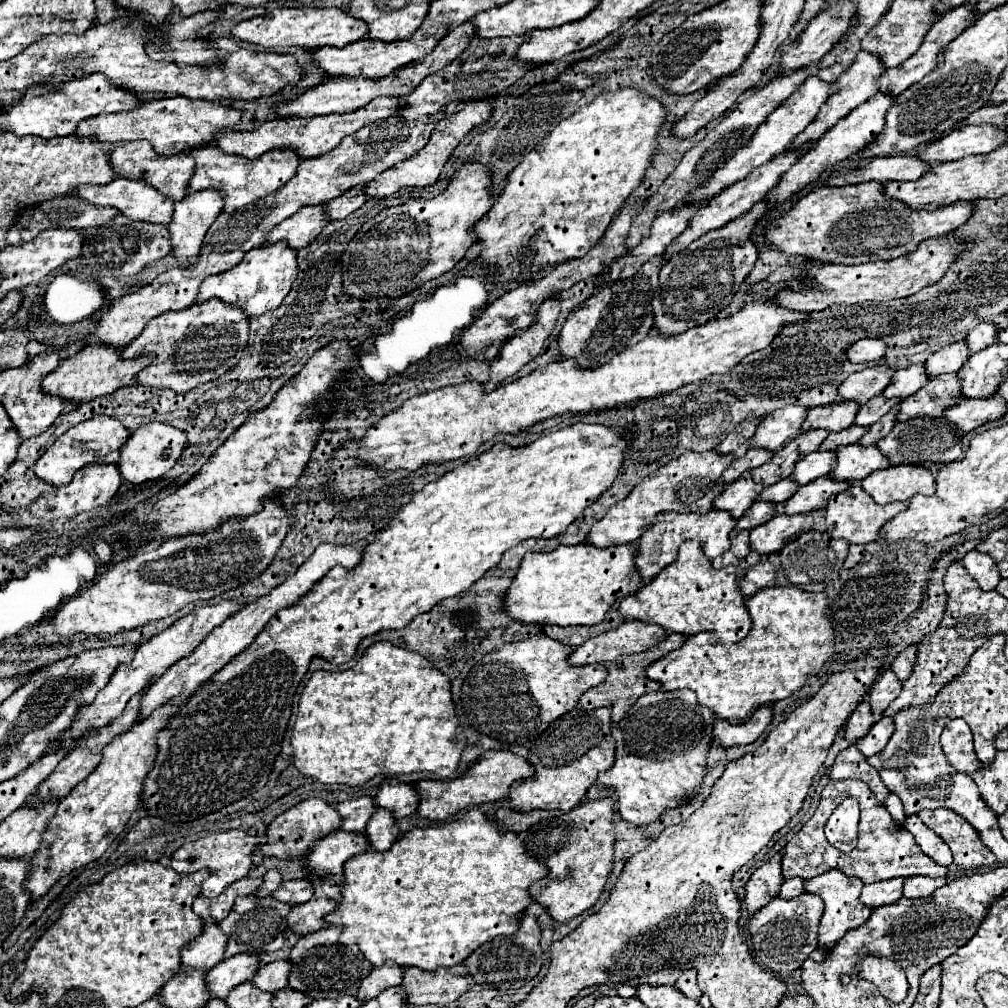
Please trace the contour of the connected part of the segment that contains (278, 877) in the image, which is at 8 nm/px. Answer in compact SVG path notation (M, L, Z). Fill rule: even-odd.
M268 870L268 874L264 876L264 884L258 888L258 892L256 892L256 896L270 896L278 886L282 884L282 874L280 874L280 870Z

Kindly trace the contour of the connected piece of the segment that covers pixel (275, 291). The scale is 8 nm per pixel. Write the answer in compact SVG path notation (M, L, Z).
M274 242L264 244L254 250L250 250L244 260L234 266L232 270L226 270L216 276L208 276L200 286L198 302L206 302L210 298L220 298L226 304L234 304L244 310L246 316L258 316L270 310L276 310L286 294L290 292L292 282L298 276L298 262L296 252L286 242Z

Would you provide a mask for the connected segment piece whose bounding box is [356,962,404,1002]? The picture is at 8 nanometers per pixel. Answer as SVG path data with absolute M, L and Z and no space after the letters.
M386 962L384 966L374 968L374 970L370 972L370 976L362 980L356 996L358 996L362 1002L372 1000L372 998L376 998L382 990L392 988L392 986L400 986L400 984L402 984L402 974L404 974L404 968L402 968L402 966L398 966L396 962Z

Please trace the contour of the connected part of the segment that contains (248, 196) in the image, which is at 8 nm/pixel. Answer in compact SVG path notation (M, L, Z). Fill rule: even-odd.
M206 146L206 148L194 150L192 156L196 160L196 172L190 180L188 192L198 192L206 188L214 188L222 192L226 212L234 212L236 208L250 204L252 200L274 194L280 186L284 186L286 180L290 180L296 174L296 168L300 162L294 150L270 150L254 160L248 160L244 156L226 154L218 146Z

